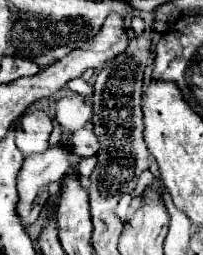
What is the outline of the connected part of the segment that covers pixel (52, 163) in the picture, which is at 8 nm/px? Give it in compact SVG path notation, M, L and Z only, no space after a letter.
M62 145L50 147L40 155L24 157L16 177L18 187L16 213L24 227L32 225L38 219L42 205L50 197L46 189L48 183L62 181L62 177L70 171L72 157L74 157L72 151Z

